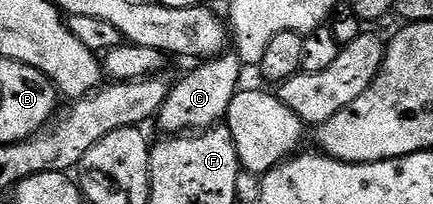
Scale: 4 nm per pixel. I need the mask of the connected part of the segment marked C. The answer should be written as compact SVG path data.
M226 52L215 58L199 61L191 74L186 74L170 87L170 95L164 100L156 115L156 123L170 136L183 132L201 132L215 124L230 110L234 97L238 94L238 85L242 82L244 64L238 59L237 53Z

